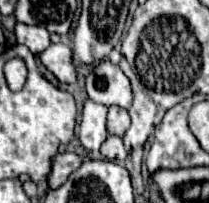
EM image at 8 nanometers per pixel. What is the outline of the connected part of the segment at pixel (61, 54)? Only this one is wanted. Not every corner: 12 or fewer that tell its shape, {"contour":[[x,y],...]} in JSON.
{"contour":[[64,43],[40,53],[42,65],[60,81],[76,83],[72,49]]}

